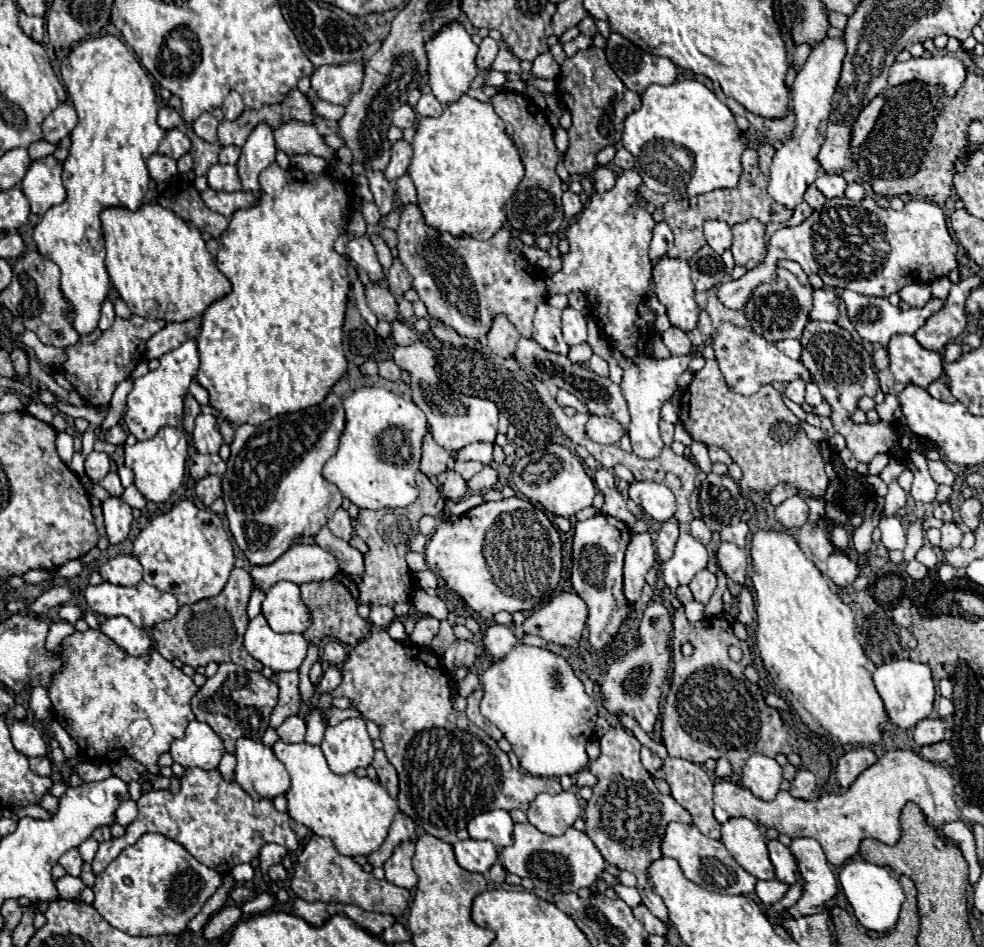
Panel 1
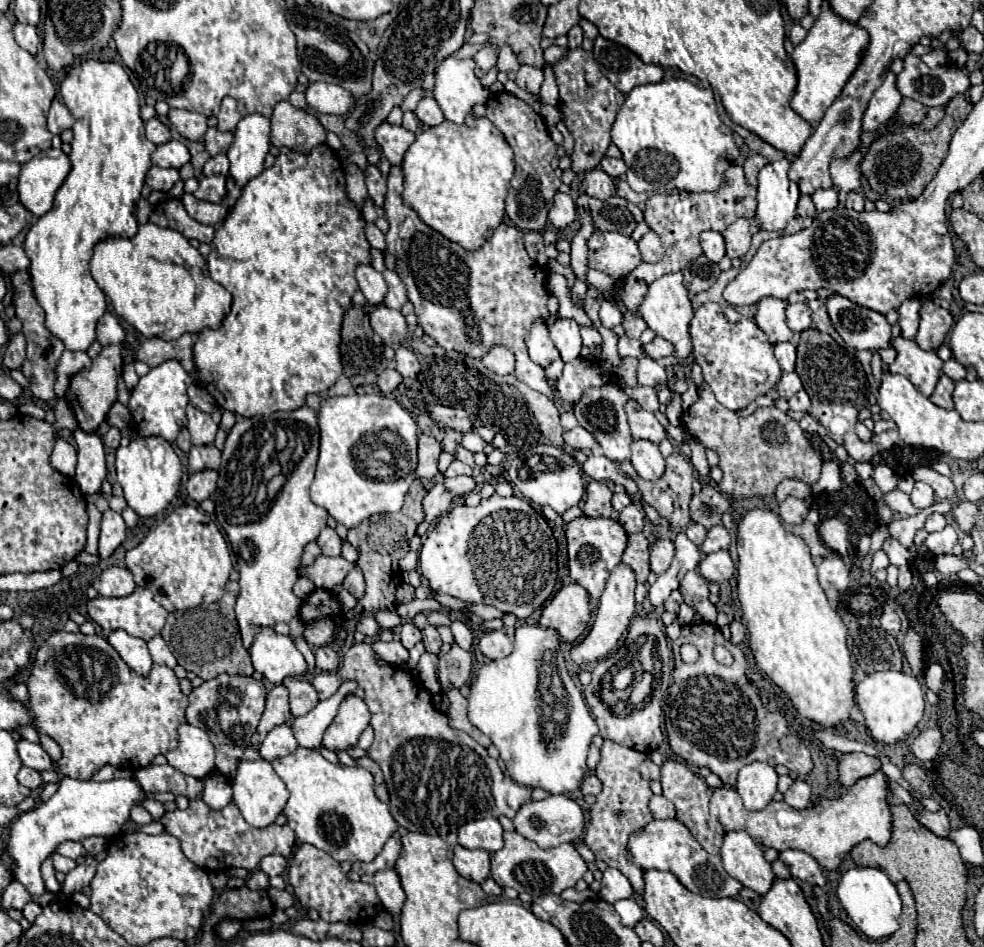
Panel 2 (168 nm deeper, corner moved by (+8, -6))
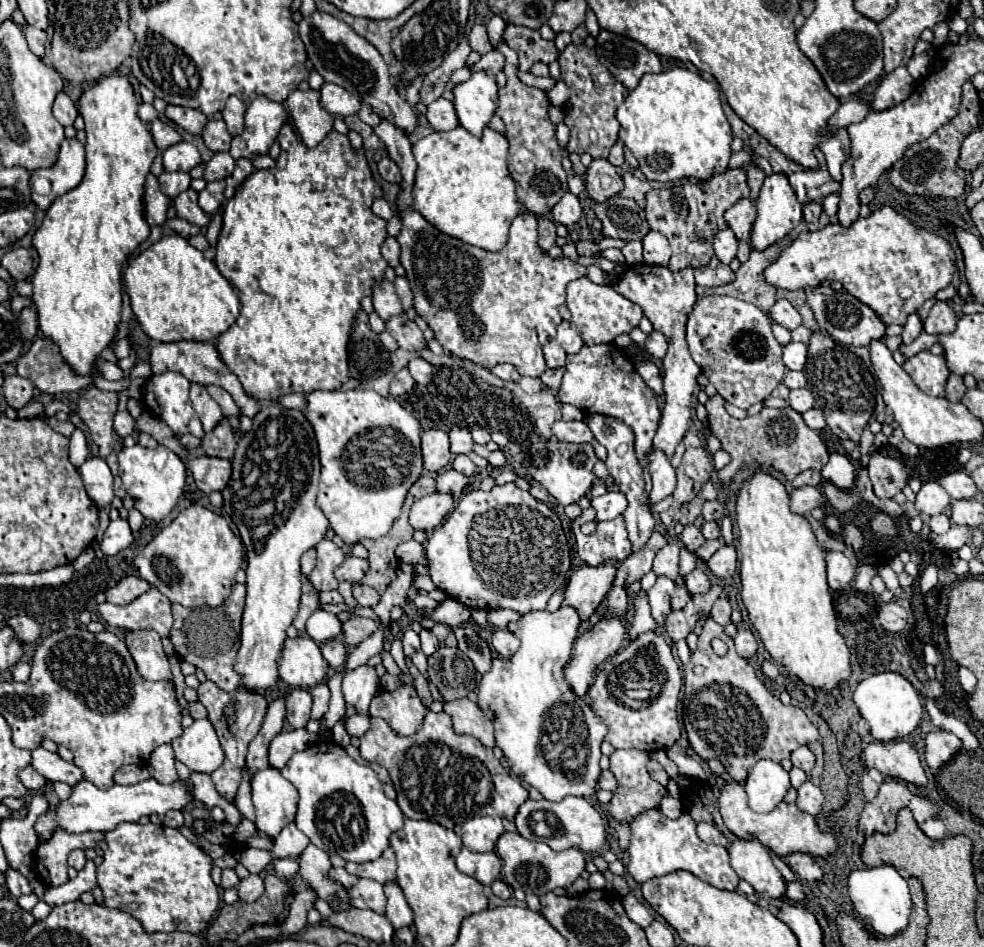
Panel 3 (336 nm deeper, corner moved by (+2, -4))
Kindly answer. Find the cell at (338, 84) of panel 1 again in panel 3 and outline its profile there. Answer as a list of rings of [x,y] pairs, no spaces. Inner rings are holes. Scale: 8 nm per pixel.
[[[324,83],[320,87],[320,101],[322,101],[322,107],[332,115],[346,117],[360,111],[360,101],[352,93],[348,93],[346,89],[334,83]]]

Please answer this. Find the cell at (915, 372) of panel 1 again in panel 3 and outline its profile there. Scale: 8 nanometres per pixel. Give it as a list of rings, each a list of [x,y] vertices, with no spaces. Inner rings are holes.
[[[920,351],[918,355],[906,359],[902,367],[924,393],[944,397],[944,385],[950,375],[944,357],[932,355],[930,351]]]

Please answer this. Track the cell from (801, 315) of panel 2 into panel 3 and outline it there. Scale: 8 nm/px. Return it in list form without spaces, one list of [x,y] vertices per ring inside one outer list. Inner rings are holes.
[[[778,299],[770,311],[772,321],[782,323],[784,327],[788,327],[790,331],[794,331],[796,327],[802,325],[802,315],[798,313],[798,309],[788,301],[788,299]]]

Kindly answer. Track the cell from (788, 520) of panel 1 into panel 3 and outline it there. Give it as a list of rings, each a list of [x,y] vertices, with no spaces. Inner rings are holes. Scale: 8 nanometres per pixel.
[[[800,487],[790,493],[790,509],[798,515],[808,515],[814,507],[822,507],[824,497],[816,487]]]

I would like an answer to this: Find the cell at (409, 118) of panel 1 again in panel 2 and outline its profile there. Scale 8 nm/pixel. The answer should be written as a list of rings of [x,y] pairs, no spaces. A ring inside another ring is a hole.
[[[416,87],[416,89],[412,89],[406,97],[404,97],[404,103],[400,105],[402,107],[402,111],[414,111],[416,109],[416,105],[418,105],[418,101],[424,97],[424,91],[422,91],[422,87]]]

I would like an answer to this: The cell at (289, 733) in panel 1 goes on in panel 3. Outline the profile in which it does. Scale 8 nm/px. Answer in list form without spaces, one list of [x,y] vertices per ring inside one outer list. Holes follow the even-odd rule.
[[[284,729],[270,741],[270,765],[276,769],[282,769],[288,759],[296,753],[306,749],[316,741],[314,735],[310,735],[306,729]]]

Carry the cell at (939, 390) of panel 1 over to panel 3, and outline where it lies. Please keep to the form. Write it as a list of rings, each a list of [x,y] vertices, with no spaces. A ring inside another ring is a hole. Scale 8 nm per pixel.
[[[950,373],[948,383],[946,383],[946,399],[952,403],[958,403],[966,393],[966,387],[962,383],[962,377],[956,373]]]

